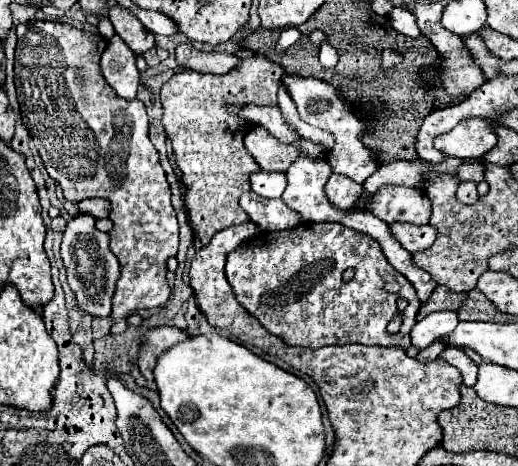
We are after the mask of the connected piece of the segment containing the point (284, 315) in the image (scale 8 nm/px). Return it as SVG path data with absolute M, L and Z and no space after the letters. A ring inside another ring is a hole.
M301 222L297 228L279 232L259 232L257 236L239 244L227 256L227 280L233 288L237 302L253 314L271 334L281 336L289 346L323 348L329 344L379 344L409 348L409 332L417 322L421 302L413 284L401 276L377 246L371 236L347 228L339 222ZM399 300L405 300L405 308L399 312ZM401 316L403 324L397 334L389 334L387 326L393 318Z

